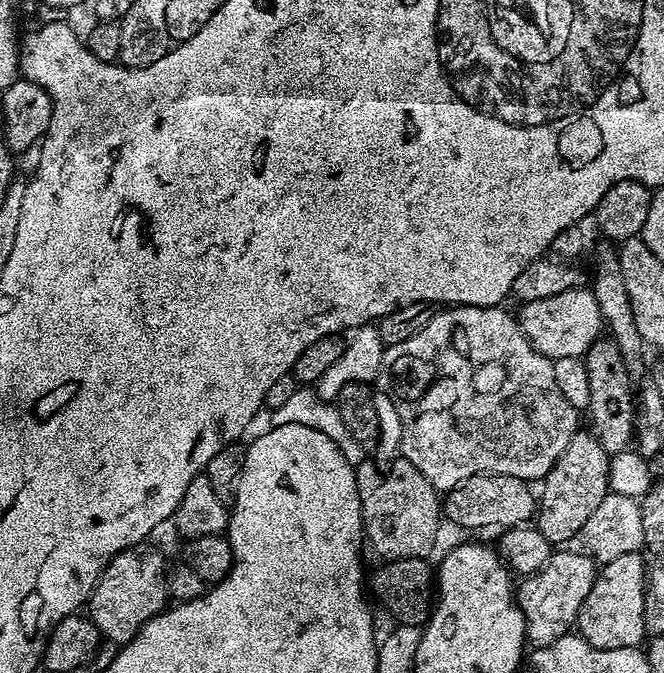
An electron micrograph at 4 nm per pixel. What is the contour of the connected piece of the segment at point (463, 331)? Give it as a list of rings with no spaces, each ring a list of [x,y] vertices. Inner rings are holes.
[[[452,306],[447,310],[440,310],[433,315],[422,330],[418,330],[406,342],[389,344],[384,349],[382,366],[378,377],[378,388],[388,392],[392,404],[396,407],[396,416],[400,419],[400,452],[399,455],[414,465],[441,493],[446,494],[451,488],[457,488],[462,481],[469,480],[471,476],[513,476],[519,480],[529,482],[543,481],[548,472],[558,462],[558,458],[570,446],[570,438],[578,430],[576,424],[576,408],[568,401],[566,393],[560,389],[560,380],[556,377],[557,365],[543,356],[524,337],[524,331],[520,329],[520,321],[515,315],[503,312],[503,307],[495,308],[466,308]]]

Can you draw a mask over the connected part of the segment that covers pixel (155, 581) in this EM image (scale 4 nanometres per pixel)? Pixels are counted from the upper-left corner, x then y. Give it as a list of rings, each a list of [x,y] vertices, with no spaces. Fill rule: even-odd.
[[[148,547],[127,548],[114,556],[104,567],[104,573],[98,578],[86,605],[86,615],[101,637],[121,646],[129,644],[140,633],[140,627],[164,611],[169,603],[164,556],[158,549]]]

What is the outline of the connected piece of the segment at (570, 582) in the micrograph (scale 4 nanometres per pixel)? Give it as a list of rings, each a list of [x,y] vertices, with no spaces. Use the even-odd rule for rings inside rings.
[[[556,550],[540,571],[525,575],[519,581],[516,599],[526,622],[524,634],[532,648],[550,646],[550,642],[558,642],[558,638],[573,631],[582,602],[586,602],[586,594],[590,594],[590,586],[596,581],[597,571],[596,561],[571,550]]]

